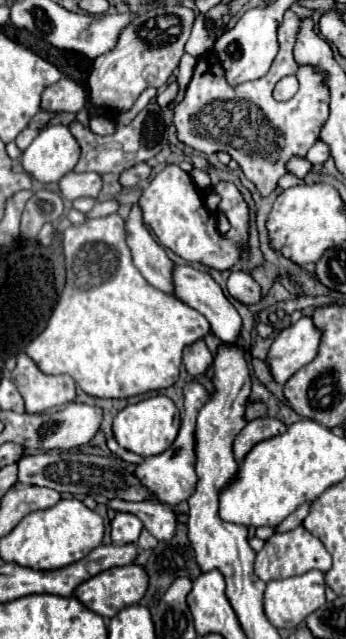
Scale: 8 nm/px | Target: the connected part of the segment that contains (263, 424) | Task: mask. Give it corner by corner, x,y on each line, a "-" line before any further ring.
258,417
258,419
248,421
248,425
234,439
234,457
236,457
236,461
240,463
244,459
244,455
256,443
260,443
264,439
270,439
270,437
276,437
276,435
282,435
286,429
288,427
280,419
274,419
274,417

